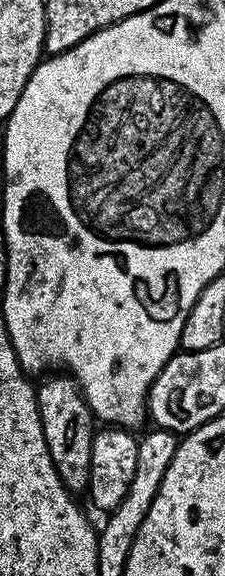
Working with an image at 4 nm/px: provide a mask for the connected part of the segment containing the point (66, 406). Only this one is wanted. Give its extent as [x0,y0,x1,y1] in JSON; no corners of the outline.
[36,375,94,494]

